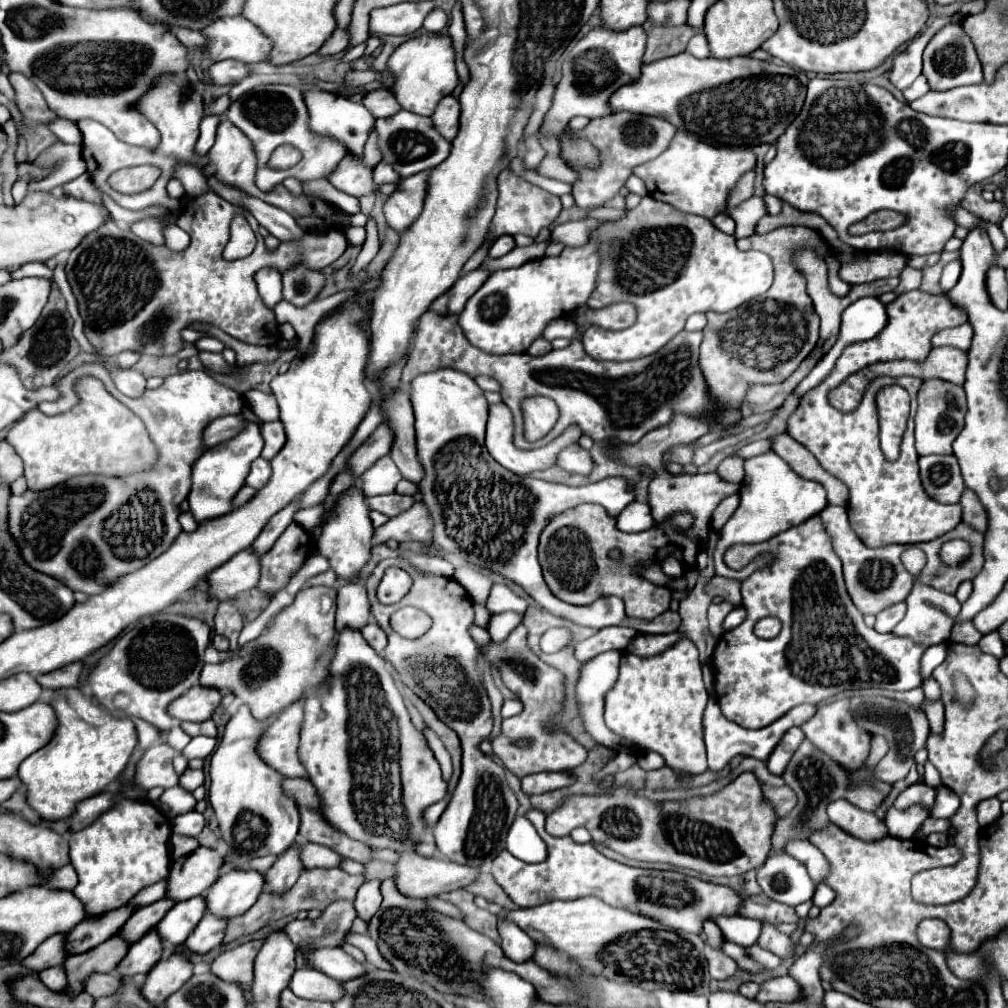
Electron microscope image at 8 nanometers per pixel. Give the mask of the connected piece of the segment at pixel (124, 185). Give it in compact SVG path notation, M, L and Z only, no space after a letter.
M149 165L119 169L111 175L111 187L115 187L119 193L141 193L149 189L159 179L159 175L161 171Z

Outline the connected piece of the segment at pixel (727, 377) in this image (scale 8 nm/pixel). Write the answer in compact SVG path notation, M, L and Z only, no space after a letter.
M779 227L767 235L737 239L739 249L759 249L771 257L775 281L765 295L749 301L749 305L741 309L731 313L707 313L699 363L711 385L711 395L719 399L721 407L740 406L749 385L767 385L787 379L815 347L819 339L819 317L805 291L803 275L799 275L791 263L793 251L805 245L815 247L821 258L827 253L821 235L807 227Z

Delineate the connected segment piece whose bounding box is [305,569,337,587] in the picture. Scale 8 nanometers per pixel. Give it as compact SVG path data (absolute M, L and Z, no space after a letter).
M329 569L329 571L325 571L325 573L319 573L319 575L315 575L315 577L311 577L311 579L307 579L307 587L311 587L311 585L325 585L325 587L333 587L335 585L335 579L337 579L337 575Z

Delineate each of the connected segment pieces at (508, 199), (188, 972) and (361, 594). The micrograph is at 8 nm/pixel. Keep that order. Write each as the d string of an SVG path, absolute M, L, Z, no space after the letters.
M501 171L499 177L497 177L497 189L499 189L499 199L497 199L497 213L491 221L491 227L489 227L489 233L483 241L483 245L469 257L469 261L463 265L463 275L473 271L477 265L481 265L481 261L487 257L487 251L491 247L491 243L499 237L499 235L517 235L517 233L523 233L523 235L529 235L529 237L537 237L539 231L543 227L547 227L549 223L553 223L553 219L559 215L561 211L561 201L559 197L539 189L537 185L531 185L527 181L523 181L521 177L517 177L515 173L511 171Z
M171 955L165 961L159 961L149 973L141 989L141 995L151 1005L163 1005L169 995L179 991L193 975L193 965L183 955Z
M349 581L337 591L337 631L343 627L361 629L369 621L369 601L367 601L367 589L363 581Z

